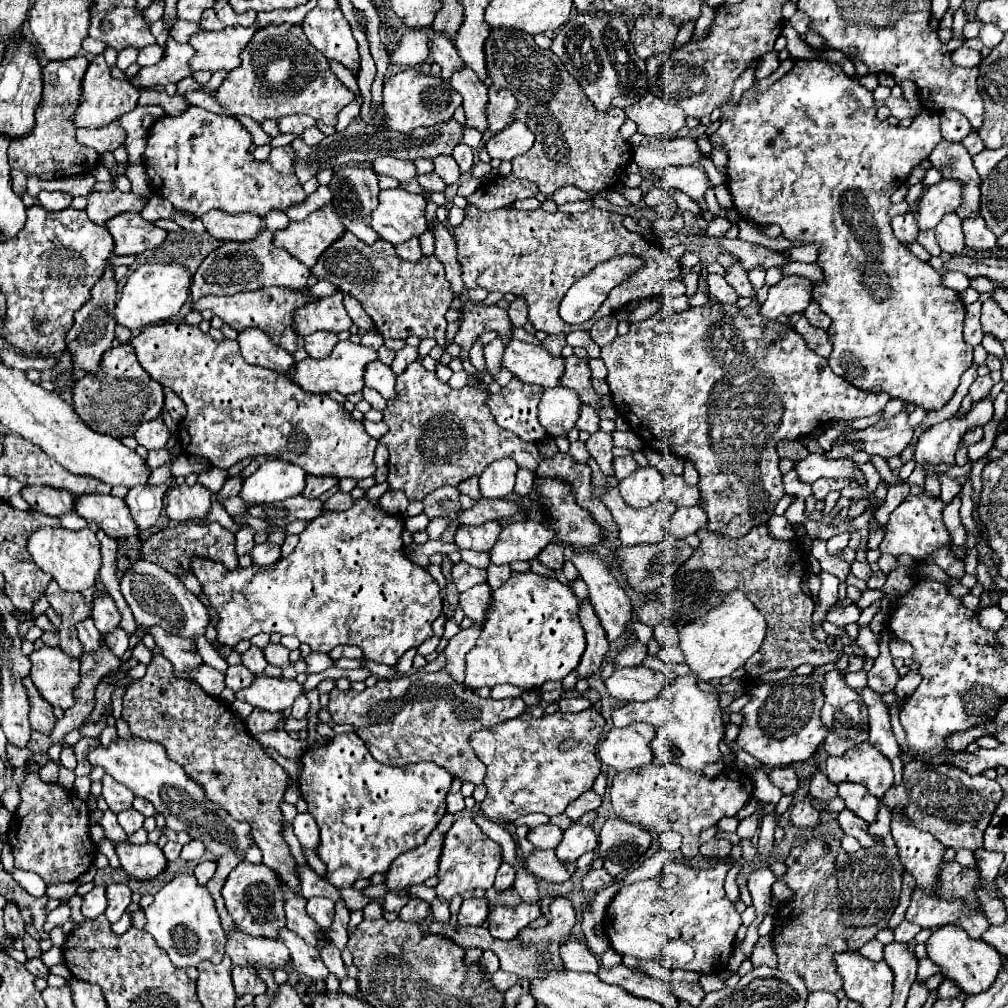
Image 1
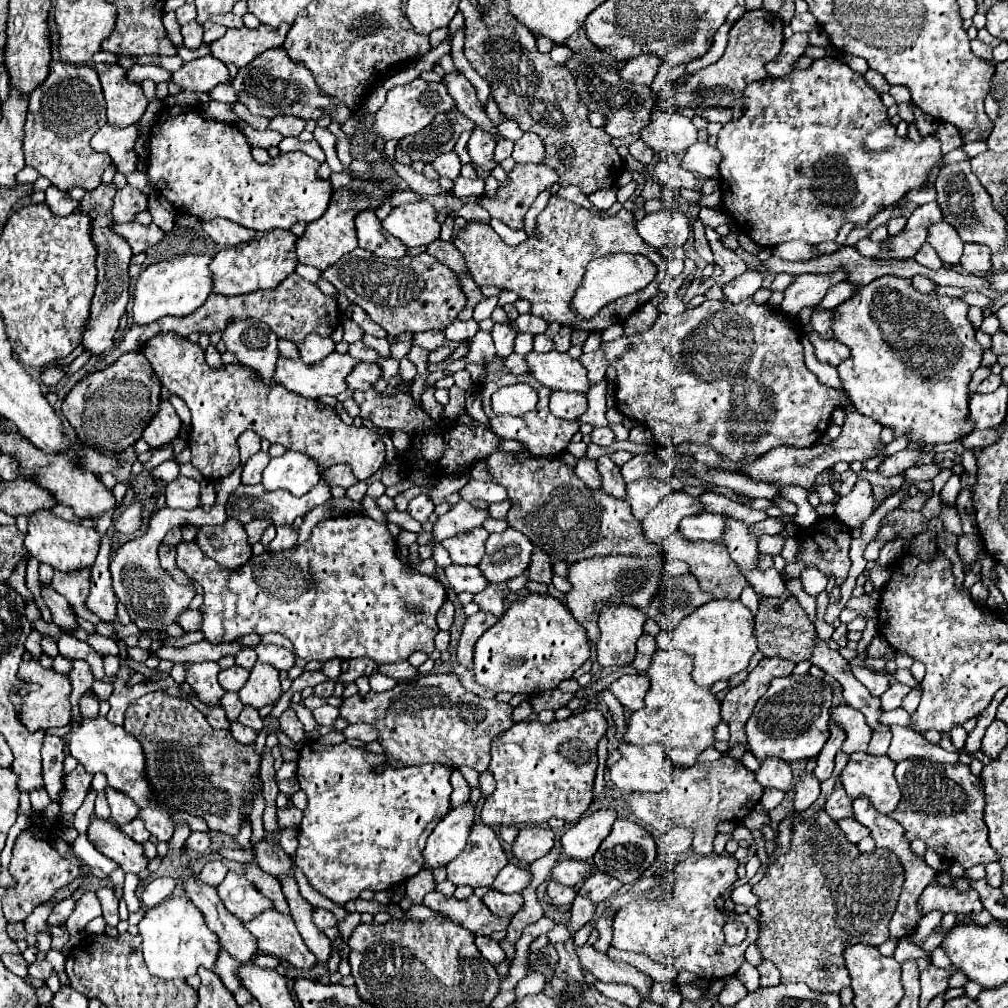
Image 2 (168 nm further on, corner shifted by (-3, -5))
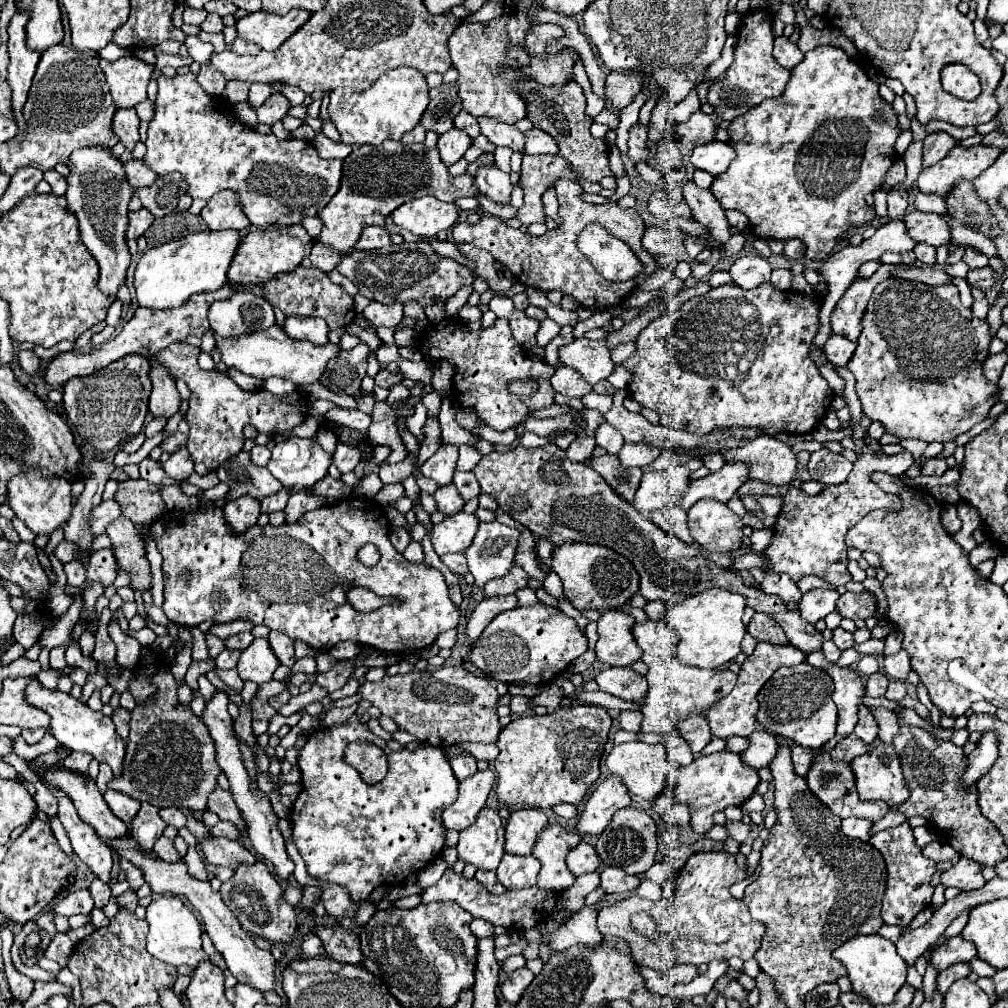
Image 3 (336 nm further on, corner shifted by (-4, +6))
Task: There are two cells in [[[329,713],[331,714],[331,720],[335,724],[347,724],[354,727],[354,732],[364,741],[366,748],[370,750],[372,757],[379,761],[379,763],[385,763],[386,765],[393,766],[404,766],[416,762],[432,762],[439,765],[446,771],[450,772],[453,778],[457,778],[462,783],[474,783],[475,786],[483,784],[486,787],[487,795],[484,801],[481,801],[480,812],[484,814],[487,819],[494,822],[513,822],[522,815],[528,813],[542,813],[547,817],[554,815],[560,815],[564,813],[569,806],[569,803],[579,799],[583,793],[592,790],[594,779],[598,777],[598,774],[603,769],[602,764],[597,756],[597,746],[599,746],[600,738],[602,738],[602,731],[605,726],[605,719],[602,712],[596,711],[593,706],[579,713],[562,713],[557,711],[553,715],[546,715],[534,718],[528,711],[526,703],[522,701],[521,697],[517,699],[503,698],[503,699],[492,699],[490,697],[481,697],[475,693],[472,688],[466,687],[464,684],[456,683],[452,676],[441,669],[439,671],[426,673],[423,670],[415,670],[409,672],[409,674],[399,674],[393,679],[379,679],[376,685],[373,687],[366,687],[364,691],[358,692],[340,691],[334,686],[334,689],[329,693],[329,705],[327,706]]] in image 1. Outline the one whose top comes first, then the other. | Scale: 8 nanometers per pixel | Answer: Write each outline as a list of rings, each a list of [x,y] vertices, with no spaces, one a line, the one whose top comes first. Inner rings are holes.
[[[443,668],[430,673],[415,670],[393,679],[379,679],[376,685],[367,686],[360,693],[340,691],[334,686],[327,708],[335,724],[348,723],[354,727],[354,732],[379,763],[404,766],[432,762],[450,772],[453,778],[475,786],[483,784],[486,767],[471,749],[471,735],[528,711],[521,697],[499,700],[481,697],[472,688],[456,683]]]
[[[593,706],[579,713],[562,713],[534,718],[529,711],[522,713],[516,719],[503,721],[490,729],[476,731],[471,735],[469,744],[486,767],[483,785],[487,795],[481,801],[480,812],[494,822],[513,822],[528,813],[542,813],[547,817],[564,813],[569,803],[579,799],[583,793],[592,790],[594,779],[603,769],[597,756],[602,731],[605,726],[602,712]]]

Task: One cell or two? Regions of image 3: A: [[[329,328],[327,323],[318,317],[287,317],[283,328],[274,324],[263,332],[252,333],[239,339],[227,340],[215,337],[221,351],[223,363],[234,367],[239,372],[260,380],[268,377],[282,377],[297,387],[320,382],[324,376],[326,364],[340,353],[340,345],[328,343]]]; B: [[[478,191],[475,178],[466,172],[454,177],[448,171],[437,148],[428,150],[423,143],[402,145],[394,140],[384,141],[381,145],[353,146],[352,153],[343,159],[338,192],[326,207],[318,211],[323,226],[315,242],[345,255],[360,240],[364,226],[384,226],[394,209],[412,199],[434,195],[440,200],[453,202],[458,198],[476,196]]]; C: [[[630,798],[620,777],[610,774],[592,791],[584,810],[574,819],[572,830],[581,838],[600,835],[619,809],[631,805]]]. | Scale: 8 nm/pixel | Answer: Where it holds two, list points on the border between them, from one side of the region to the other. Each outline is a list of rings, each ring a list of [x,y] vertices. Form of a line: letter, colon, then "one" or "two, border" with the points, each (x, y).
A: two, border (283, 328), (287, 334), (294, 338), (307, 340), (315, 345), (327, 344)
B: one
C: one

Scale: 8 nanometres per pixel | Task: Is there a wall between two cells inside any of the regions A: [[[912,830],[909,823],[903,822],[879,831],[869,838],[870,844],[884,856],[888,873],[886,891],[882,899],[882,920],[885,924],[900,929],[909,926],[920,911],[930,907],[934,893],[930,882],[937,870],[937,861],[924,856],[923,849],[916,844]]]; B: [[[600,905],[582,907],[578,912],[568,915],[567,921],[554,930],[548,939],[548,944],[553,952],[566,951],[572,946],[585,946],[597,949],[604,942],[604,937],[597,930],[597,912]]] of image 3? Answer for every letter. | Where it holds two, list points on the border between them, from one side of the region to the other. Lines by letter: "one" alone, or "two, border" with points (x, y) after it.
A: one
B: one

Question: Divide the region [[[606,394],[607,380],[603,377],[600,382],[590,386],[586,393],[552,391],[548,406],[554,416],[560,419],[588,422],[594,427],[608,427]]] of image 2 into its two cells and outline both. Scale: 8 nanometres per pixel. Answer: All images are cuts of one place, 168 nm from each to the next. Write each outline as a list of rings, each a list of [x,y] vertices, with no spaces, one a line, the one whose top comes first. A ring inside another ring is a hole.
[[[603,377],[598,383],[589,387],[586,392],[588,398],[587,411],[578,418],[579,423],[589,423],[594,427],[608,427],[606,413],[608,408],[605,406],[605,396],[607,394],[607,380]]]
[[[554,390],[550,394],[549,410],[560,419],[578,420],[587,411],[586,393]]]

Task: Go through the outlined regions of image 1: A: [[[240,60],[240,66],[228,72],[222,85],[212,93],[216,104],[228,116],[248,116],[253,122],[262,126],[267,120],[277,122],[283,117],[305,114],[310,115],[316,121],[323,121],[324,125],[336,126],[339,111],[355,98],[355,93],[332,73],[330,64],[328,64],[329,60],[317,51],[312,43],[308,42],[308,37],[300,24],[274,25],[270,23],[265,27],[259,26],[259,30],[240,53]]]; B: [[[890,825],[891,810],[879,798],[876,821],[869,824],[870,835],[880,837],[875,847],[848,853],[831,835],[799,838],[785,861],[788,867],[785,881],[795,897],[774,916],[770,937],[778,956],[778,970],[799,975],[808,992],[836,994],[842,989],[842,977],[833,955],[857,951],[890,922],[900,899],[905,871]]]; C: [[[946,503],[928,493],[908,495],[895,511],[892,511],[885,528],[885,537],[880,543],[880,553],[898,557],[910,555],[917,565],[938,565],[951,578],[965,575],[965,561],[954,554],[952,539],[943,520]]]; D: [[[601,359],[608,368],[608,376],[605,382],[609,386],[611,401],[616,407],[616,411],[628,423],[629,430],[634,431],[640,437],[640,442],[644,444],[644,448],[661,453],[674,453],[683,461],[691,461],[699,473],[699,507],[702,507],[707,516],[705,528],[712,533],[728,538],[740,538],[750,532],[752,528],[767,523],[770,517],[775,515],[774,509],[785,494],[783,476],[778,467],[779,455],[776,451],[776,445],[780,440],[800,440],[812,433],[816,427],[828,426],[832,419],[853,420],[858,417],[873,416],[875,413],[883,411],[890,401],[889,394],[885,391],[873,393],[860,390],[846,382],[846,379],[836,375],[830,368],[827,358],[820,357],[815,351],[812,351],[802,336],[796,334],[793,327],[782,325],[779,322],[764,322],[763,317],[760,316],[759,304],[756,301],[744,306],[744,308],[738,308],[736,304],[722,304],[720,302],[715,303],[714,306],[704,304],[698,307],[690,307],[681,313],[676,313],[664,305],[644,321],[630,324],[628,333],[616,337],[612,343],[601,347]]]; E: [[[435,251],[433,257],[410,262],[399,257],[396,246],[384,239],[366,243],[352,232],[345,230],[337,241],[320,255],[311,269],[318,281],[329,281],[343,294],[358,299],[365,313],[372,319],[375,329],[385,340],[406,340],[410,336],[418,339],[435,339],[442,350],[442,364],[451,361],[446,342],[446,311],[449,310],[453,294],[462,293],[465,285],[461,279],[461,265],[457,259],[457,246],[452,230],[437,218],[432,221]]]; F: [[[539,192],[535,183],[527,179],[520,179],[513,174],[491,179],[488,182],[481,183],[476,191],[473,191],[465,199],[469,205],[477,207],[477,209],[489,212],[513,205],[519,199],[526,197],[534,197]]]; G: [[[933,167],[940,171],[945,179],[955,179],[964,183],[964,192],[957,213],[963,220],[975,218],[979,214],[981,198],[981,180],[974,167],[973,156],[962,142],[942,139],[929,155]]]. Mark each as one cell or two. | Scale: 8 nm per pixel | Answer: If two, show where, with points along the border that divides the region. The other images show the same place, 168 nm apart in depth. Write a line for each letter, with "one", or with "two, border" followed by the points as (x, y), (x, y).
A: one
B: one
C: one
D: one
E: two, border (433, 257), (443, 266), (445, 278), (453, 293)
F: one
G: one

